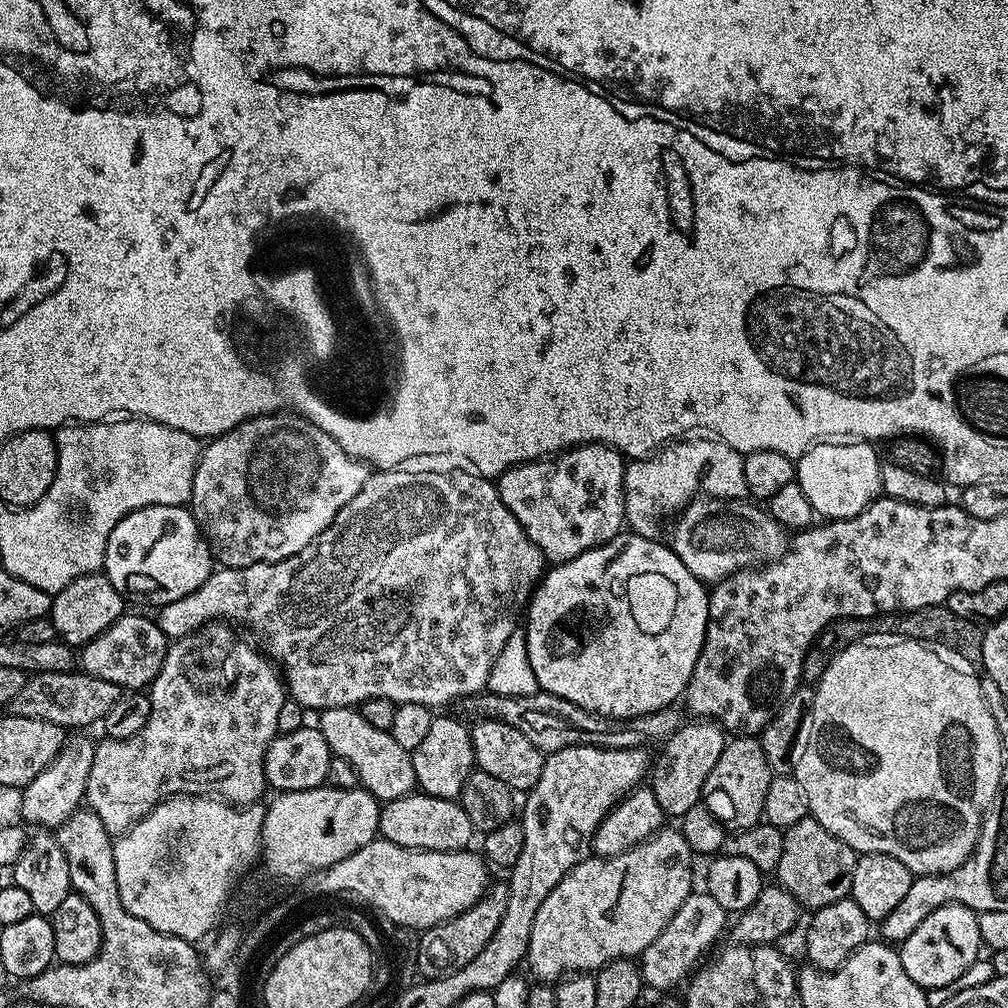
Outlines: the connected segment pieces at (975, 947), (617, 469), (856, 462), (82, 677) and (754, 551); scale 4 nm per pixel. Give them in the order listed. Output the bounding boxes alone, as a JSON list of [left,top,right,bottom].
[[899,904,982,990],[498,444,626,566],[795,442,881,520],[11,670,122,730],[670,495,786,586]]

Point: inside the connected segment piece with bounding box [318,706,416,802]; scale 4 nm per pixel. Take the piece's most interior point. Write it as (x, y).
(385, 770)

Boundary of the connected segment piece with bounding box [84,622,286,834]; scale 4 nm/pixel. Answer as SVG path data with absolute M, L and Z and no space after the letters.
M213 622L196 629L196 631L191 632L188 636L173 639L169 643L167 652L164 654L164 661L160 667L160 672L155 676L150 685L153 710L151 718L146 722L146 726L142 726L142 730L138 730L138 734L134 734L125 740L104 738L104 741L99 741L96 744L94 766L90 766L90 778L86 782L84 799L91 812L98 814L98 818L102 820L102 826L106 826L109 834L123 834L127 832L129 828L133 828L141 818L146 814L150 814L150 810L154 810L156 805L161 804L169 796L196 794L201 790L207 789L204 787L208 784L208 775L211 772L211 795L221 800L227 800L229 804L237 806L254 804L261 799L259 796L266 792L264 755L268 749L268 743L278 735L276 730L278 726L278 710L282 710L282 702L286 699L286 685L281 673L278 671L277 665L259 647L256 649L254 645L247 644L235 630L237 631L235 627L229 626L227 623Z

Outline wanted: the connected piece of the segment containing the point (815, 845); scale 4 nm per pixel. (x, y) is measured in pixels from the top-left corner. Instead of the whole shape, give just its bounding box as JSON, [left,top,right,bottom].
[774,818,857,910]

